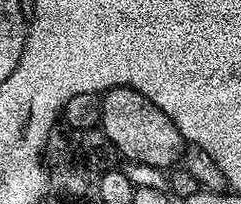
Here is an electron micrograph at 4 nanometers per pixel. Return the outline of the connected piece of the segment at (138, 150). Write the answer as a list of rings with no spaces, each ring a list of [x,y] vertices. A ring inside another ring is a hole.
[[[124,86],[110,88],[107,98],[101,101],[101,121],[99,127],[117,147],[118,153],[125,160],[146,163],[162,170],[169,170],[182,159],[183,137],[181,131],[136,87]],[[109,99],[109,100],[108,100]]]

